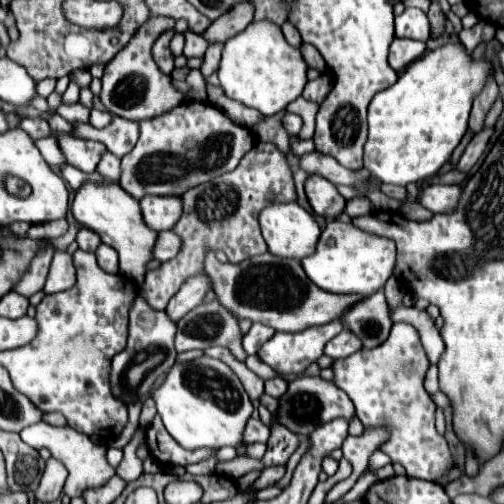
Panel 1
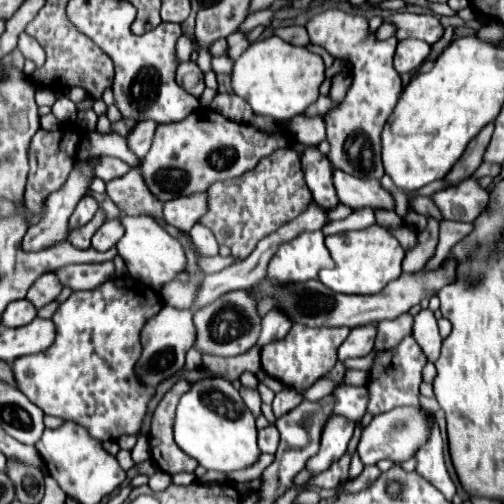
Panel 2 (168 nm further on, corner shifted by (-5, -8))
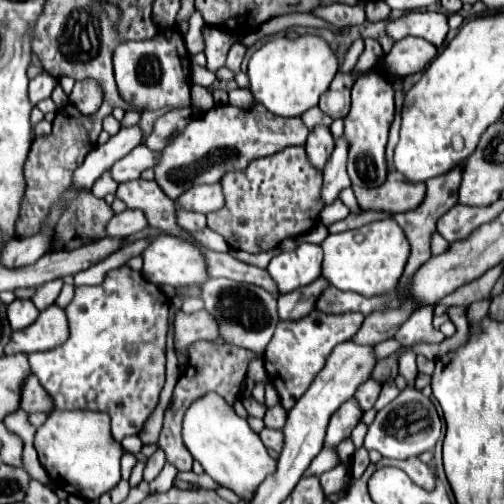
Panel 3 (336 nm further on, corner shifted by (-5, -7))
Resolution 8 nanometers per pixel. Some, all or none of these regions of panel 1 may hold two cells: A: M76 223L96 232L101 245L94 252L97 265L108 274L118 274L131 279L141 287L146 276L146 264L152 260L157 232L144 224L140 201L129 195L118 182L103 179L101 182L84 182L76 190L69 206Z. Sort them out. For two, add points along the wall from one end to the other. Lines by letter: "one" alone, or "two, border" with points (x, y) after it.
A: two, border (101, 243), (108, 244), (116, 252), (119, 272)

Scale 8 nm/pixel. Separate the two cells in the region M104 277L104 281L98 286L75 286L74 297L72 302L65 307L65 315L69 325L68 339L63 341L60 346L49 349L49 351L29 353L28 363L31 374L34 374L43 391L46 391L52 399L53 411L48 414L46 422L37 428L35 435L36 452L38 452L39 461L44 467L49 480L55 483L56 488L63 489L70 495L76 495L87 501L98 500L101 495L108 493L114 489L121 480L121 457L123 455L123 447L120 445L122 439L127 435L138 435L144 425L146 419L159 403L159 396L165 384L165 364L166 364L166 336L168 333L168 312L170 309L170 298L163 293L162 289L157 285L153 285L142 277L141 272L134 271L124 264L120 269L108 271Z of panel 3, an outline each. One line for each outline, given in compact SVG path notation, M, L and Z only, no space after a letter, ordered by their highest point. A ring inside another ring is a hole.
M124 264L120 269L113 269L108 271L104 277L104 281L98 286L75 286L74 297L72 302L65 307L65 315L69 325L68 339L63 341L60 346L49 349L49 351L29 353L28 363L31 370L31 374L34 374L40 386L43 387L43 391L46 391L52 399L53 410L57 411L73 411L73 410L87 410L96 411L109 416L109 430L111 430L112 437L117 442L122 442L127 435L138 435L144 425L146 419L149 418L151 413L157 407L159 403L159 396L162 388L165 384L165 364L166 364L166 336L168 333L168 312L170 309L170 298L163 293L162 289L157 285L153 285L149 281L146 281L142 277L141 272L134 271Z
M53 410L46 422L37 428L35 446L49 480L70 495L87 501L98 500L121 480L123 447L112 437L108 414L87 410Z

